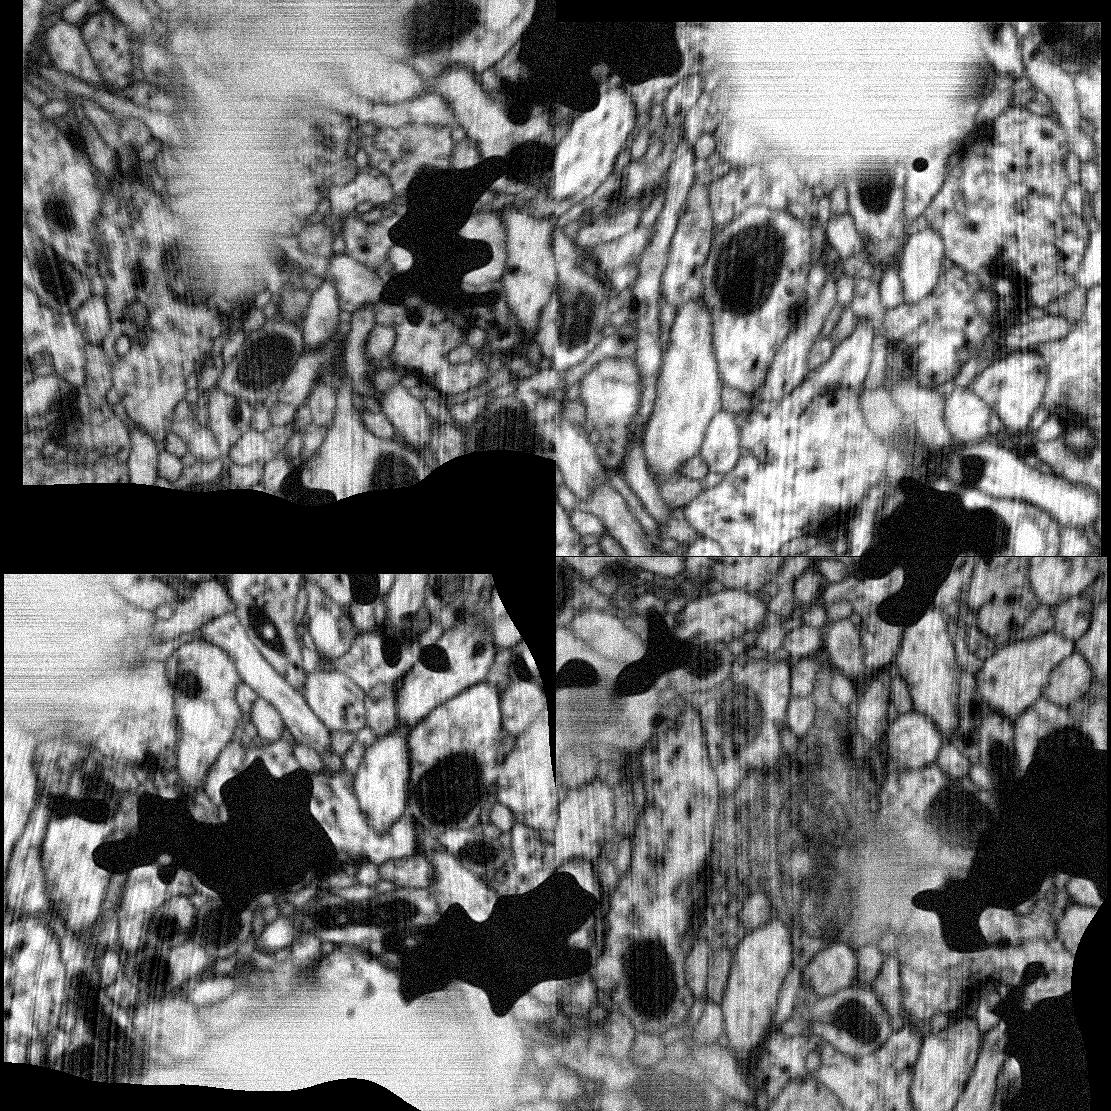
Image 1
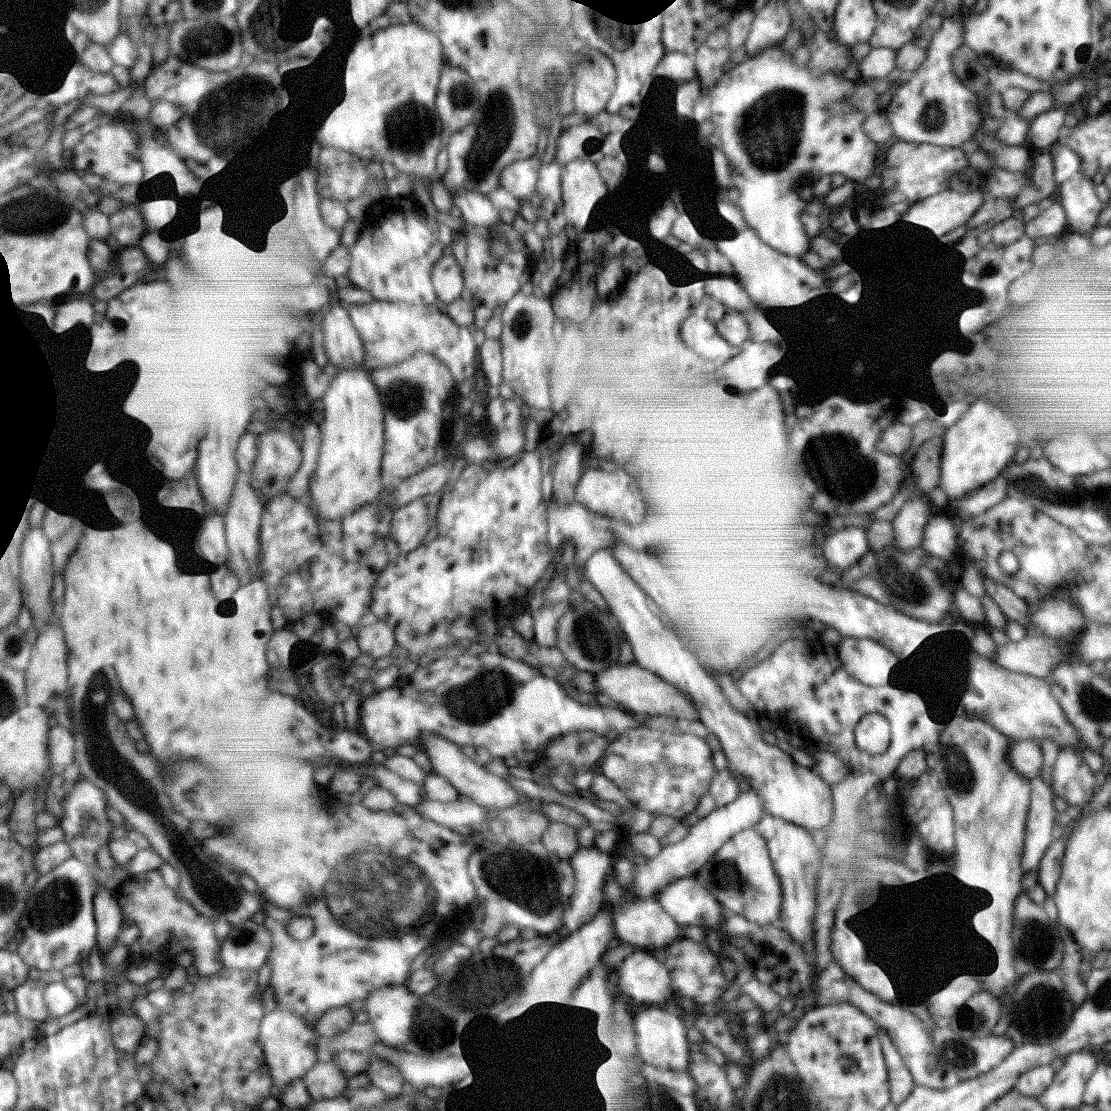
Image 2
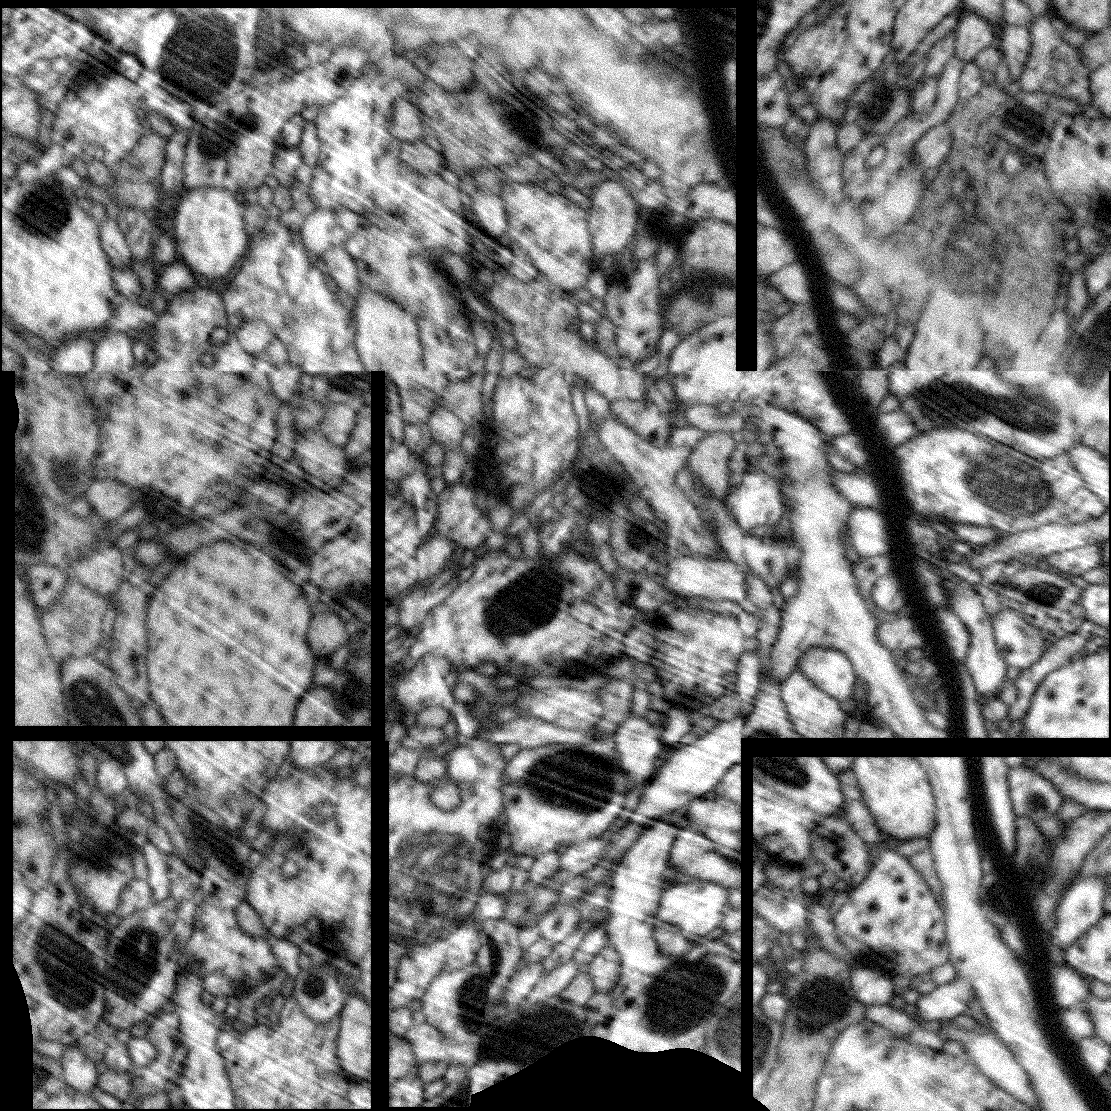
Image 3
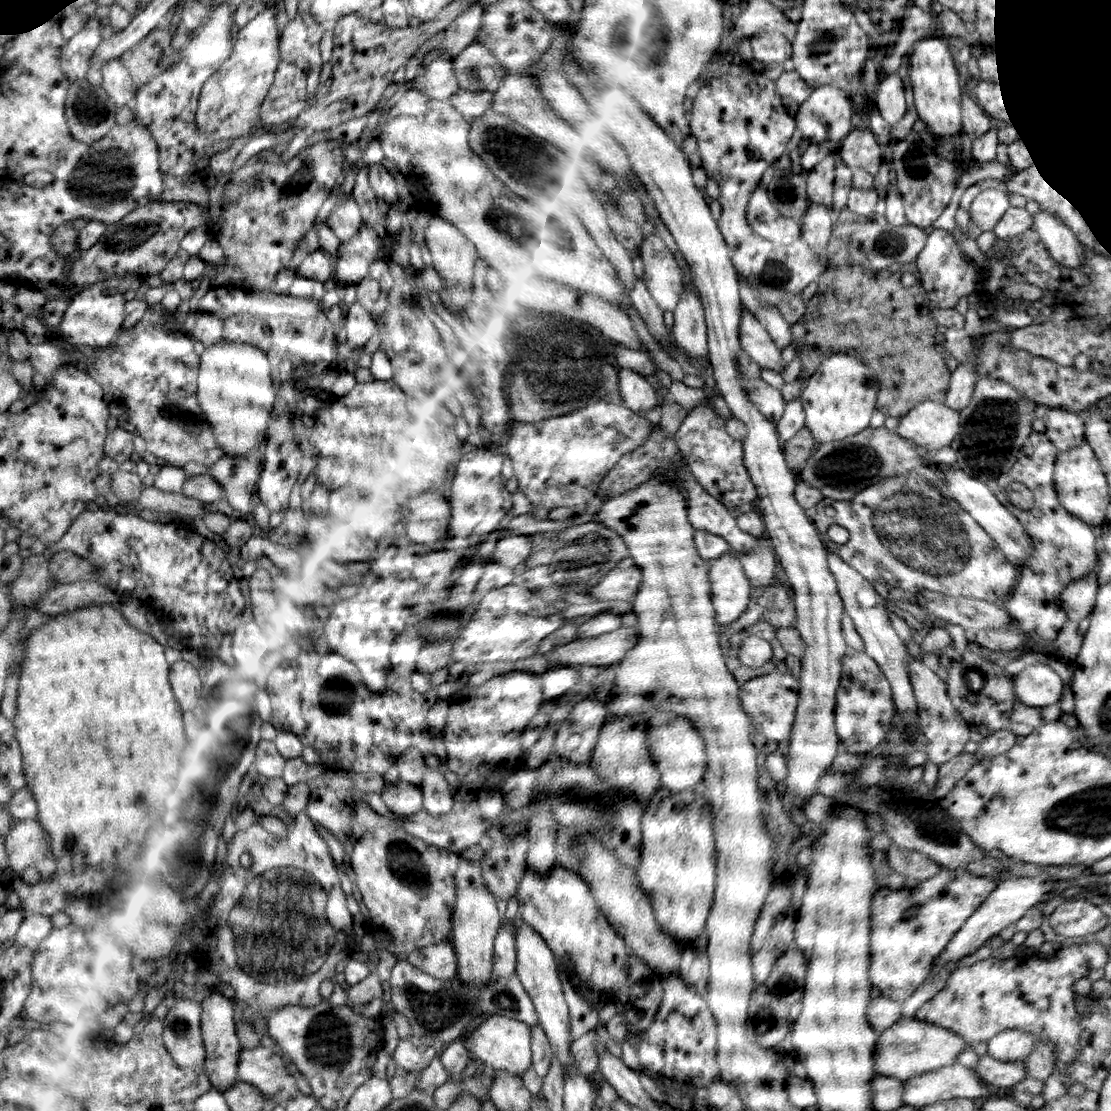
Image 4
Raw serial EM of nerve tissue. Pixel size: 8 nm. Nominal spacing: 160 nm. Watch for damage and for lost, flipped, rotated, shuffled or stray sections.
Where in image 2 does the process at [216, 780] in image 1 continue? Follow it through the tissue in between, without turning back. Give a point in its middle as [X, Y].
[1040, 824]

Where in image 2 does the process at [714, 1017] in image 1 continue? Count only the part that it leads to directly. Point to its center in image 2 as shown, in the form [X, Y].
[909, 523]

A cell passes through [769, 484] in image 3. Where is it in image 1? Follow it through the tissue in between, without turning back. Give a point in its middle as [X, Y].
[436, 27]

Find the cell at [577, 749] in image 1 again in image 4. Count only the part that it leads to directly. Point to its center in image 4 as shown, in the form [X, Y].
[661, 275]

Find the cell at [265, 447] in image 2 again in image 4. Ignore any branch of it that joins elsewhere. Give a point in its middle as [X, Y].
[205, 487]

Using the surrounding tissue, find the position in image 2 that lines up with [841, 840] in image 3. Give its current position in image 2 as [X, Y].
[798, 965]

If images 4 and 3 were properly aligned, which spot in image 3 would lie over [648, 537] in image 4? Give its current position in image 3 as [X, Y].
[783, 444]

